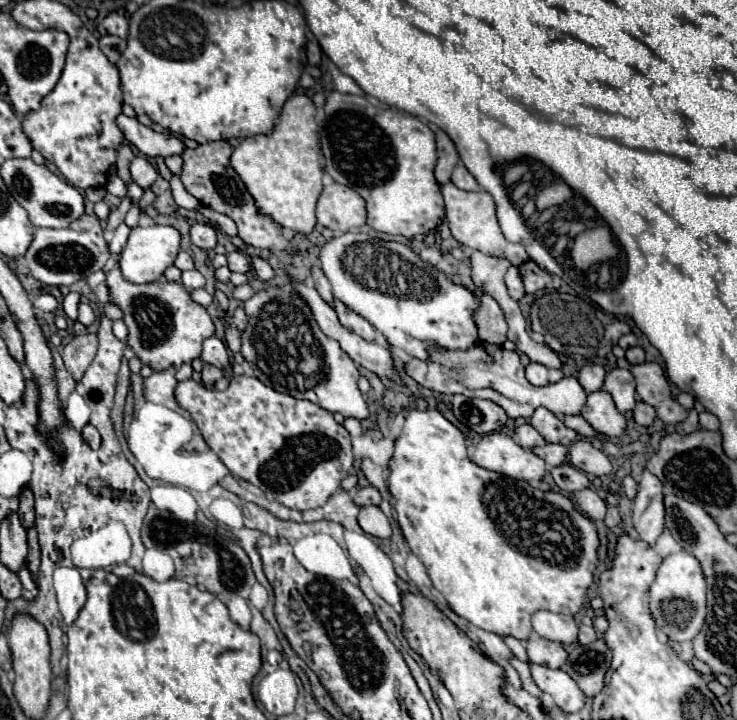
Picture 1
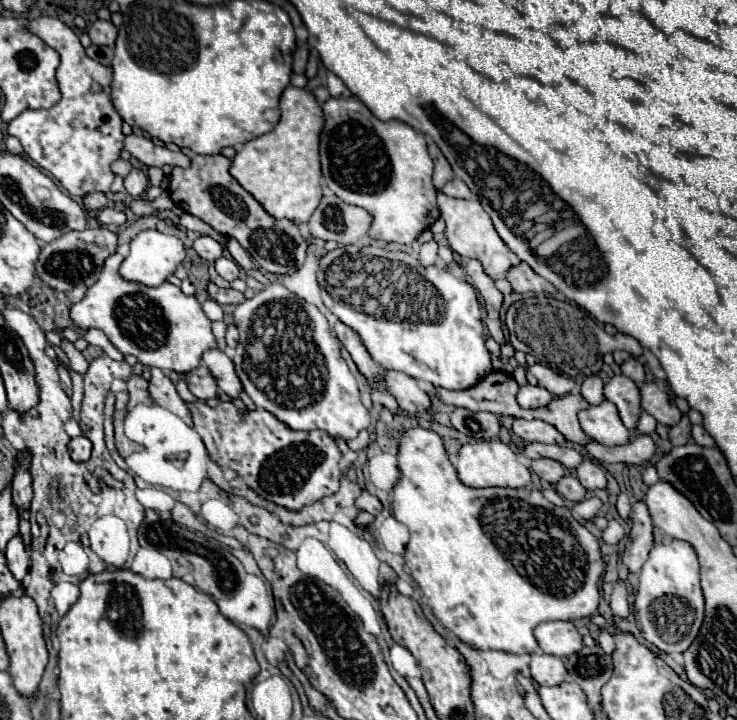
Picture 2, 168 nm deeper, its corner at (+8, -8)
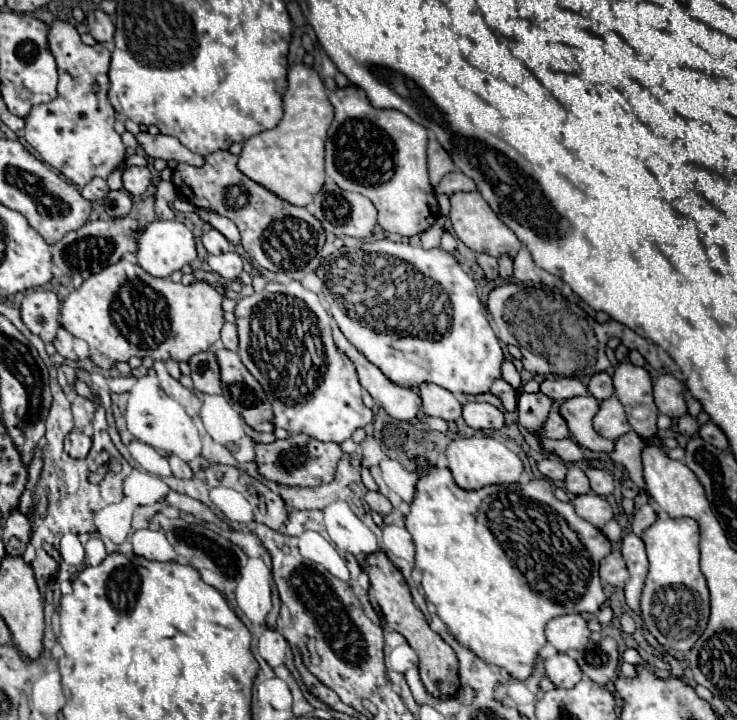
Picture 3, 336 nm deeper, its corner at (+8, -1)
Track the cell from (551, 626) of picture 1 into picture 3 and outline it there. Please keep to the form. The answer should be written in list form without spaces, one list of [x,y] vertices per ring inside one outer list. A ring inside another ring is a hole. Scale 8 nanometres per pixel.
[[[568,614],[548,622],[546,638],[558,652],[584,650],[590,642],[590,630],[580,614]]]

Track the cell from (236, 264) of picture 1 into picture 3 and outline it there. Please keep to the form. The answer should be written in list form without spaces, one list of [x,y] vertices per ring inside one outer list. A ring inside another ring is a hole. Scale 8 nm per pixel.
[[[224,252],[218,256],[208,256],[208,264],[226,280],[238,280],[242,272],[242,258],[236,252]]]

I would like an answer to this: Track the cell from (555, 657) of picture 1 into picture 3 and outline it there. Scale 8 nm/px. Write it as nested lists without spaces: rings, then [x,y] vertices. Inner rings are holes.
[[[556,654],[552,658],[546,658],[544,668],[546,668],[548,678],[558,688],[574,688],[584,676],[580,672],[580,666],[576,664],[576,660],[570,658],[568,654]]]

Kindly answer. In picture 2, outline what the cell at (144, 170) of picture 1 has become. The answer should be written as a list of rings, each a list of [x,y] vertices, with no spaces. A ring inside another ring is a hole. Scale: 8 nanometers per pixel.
[[[132,169],[126,177],[124,177],[124,187],[132,197],[142,197],[148,189],[148,177],[140,171],[140,169]]]

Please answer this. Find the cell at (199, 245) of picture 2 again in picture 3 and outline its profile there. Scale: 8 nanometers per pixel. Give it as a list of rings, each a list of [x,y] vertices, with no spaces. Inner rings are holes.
[[[210,228],[208,232],[204,232],[202,244],[204,244],[204,248],[206,248],[210,254],[220,254],[220,252],[234,250],[234,246],[232,246],[218,230],[214,230],[214,228]]]

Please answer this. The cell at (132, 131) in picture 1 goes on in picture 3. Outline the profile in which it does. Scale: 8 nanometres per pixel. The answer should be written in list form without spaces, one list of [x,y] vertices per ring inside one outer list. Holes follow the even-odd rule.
[[[140,132],[138,136],[140,146],[144,148],[144,152],[150,158],[164,158],[164,160],[176,160],[176,162],[186,162],[190,166],[200,168],[204,164],[204,158],[200,154],[190,152],[180,140],[176,140],[174,136],[164,136],[164,134],[148,134],[148,132]]]

